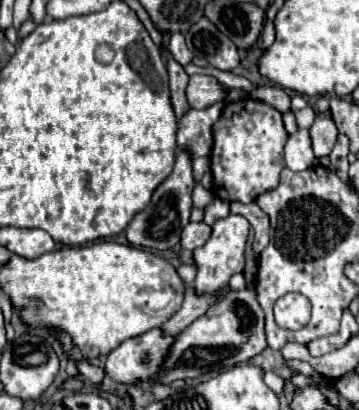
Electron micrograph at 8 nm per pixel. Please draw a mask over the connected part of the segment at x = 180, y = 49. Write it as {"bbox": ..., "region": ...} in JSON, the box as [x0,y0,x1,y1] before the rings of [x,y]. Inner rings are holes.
{"bbox":[168,33,192,67],"region":[[[174,33],[174,35],[170,37],[168,49],[170,49],[172,57],[174,57],[182,67],[192,61],[192,53],[188,51],[188,47],[186,47],[186,43],[184,43],[184,37],[182,37],[180,33]]]}

